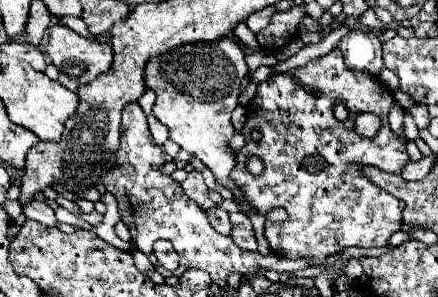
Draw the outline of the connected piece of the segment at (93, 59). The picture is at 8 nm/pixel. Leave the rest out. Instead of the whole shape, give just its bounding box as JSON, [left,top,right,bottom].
[47,25,113,91]

